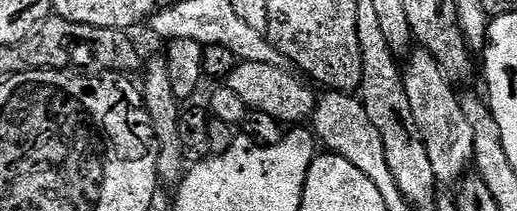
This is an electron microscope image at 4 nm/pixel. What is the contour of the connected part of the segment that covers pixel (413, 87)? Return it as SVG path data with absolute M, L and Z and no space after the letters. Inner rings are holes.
M420 57L412 61L410 67L404 68L407 101L411 101L411 113L415 113L415 125L421 127L421 136L427 149L427 157L431 157L431 169L435 169L438 184L460 184L466 178L465 170L474 162L474 134L470 123L463 117L460 109L458 92L448 75L441 67L428 57Z

